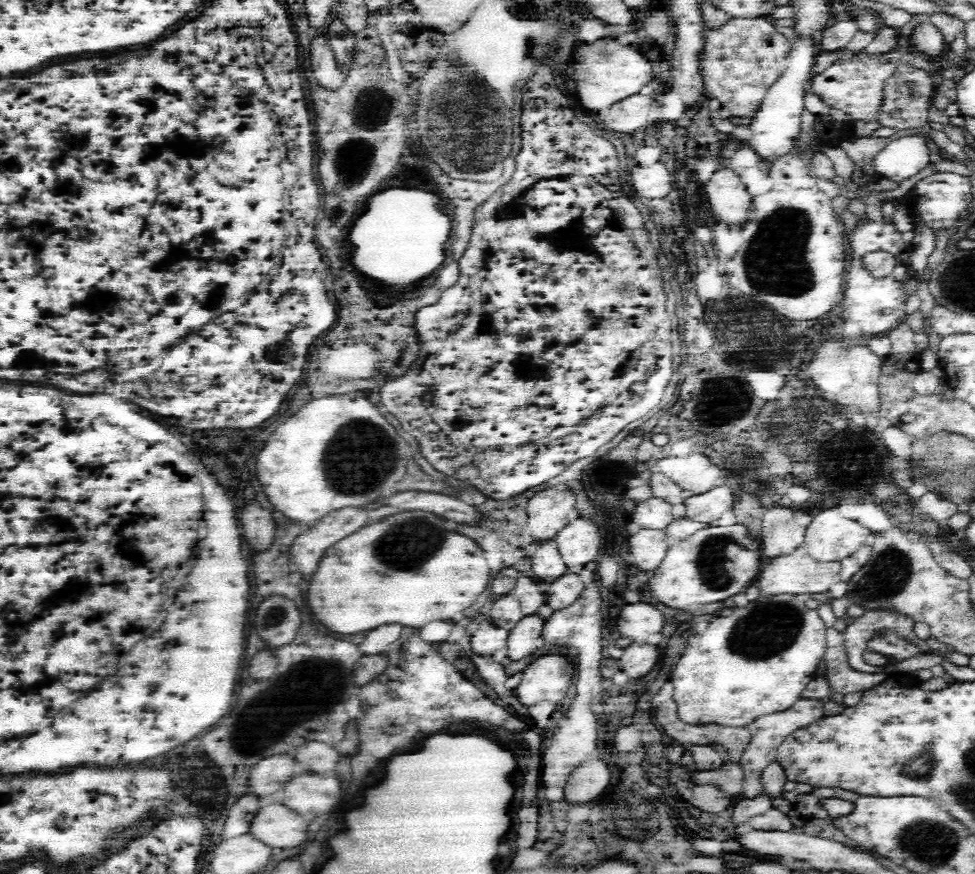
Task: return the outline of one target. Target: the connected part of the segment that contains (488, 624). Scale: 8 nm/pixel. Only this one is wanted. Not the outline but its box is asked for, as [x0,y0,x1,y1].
[470,620,510,656]

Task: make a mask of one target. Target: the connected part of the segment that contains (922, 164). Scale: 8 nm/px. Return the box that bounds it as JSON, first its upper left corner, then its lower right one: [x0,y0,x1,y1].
[872,136,930,182]

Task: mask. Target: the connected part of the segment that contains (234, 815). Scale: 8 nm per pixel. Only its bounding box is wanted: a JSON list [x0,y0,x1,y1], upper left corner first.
[222,794,262,840]

